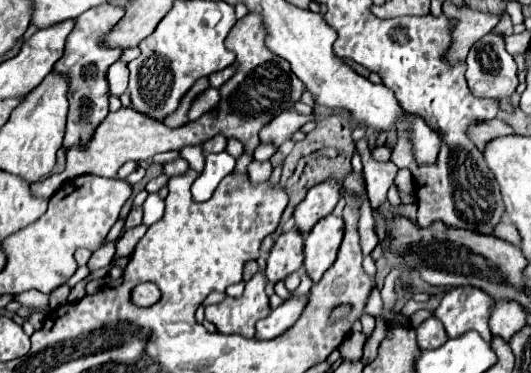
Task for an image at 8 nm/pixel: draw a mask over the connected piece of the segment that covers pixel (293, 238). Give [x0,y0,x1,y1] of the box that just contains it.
[266,228,304,284]

